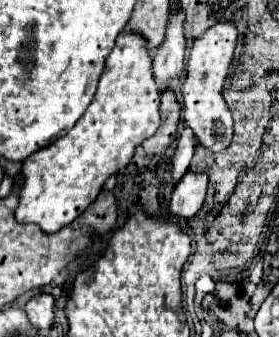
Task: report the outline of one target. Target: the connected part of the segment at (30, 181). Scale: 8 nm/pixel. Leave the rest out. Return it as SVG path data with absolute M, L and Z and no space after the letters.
M124 31L116 39L116 47L106 59L104 73L98 83L98 91L88 107L88 111L80 117L80 123L72 127L66 135L62 135L56 143L50 147L44 147L44 151L36 151L36 155L30 155L22 163L22 183L18 189L18 207L16 207L16 221L18 223L34 223L44 233L56 233L64 225L72 223L100 193L104 181L110 175L116 175L118 171L126 169L128 163L134 157L134 149L156 133L160 127L160 89L152 75L152 57L150 51L144 51L144 39L140 35L132 35L130 31Z

